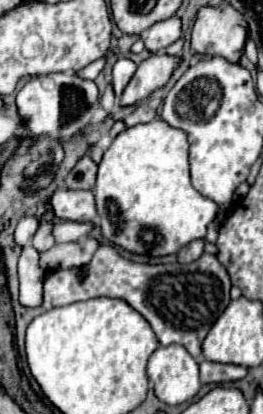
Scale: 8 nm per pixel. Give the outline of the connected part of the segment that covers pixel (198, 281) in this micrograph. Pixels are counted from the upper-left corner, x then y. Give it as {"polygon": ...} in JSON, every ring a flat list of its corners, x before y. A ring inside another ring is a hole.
{"polygon":[[115,247,97,249,91,263,83,269,57,269,45,277,45,305,59,307,93,297,119,297,139,311,153,327,161,345,179,343,195,359,201,357,201,343,215,319,229,305,231,281,215,255,203,253,193,263,137,263,125,259],[85,275,85,279,81,279]]}

